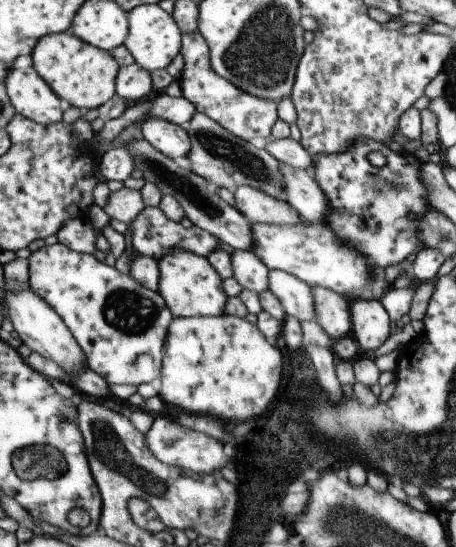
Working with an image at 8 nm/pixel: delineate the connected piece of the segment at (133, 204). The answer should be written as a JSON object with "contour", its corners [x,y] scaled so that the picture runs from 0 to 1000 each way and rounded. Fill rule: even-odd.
{"contour":[[[270,342],[243,355],[226,382],[239,399],[287,411],[320,380],[314,358],[300,347]]]}

